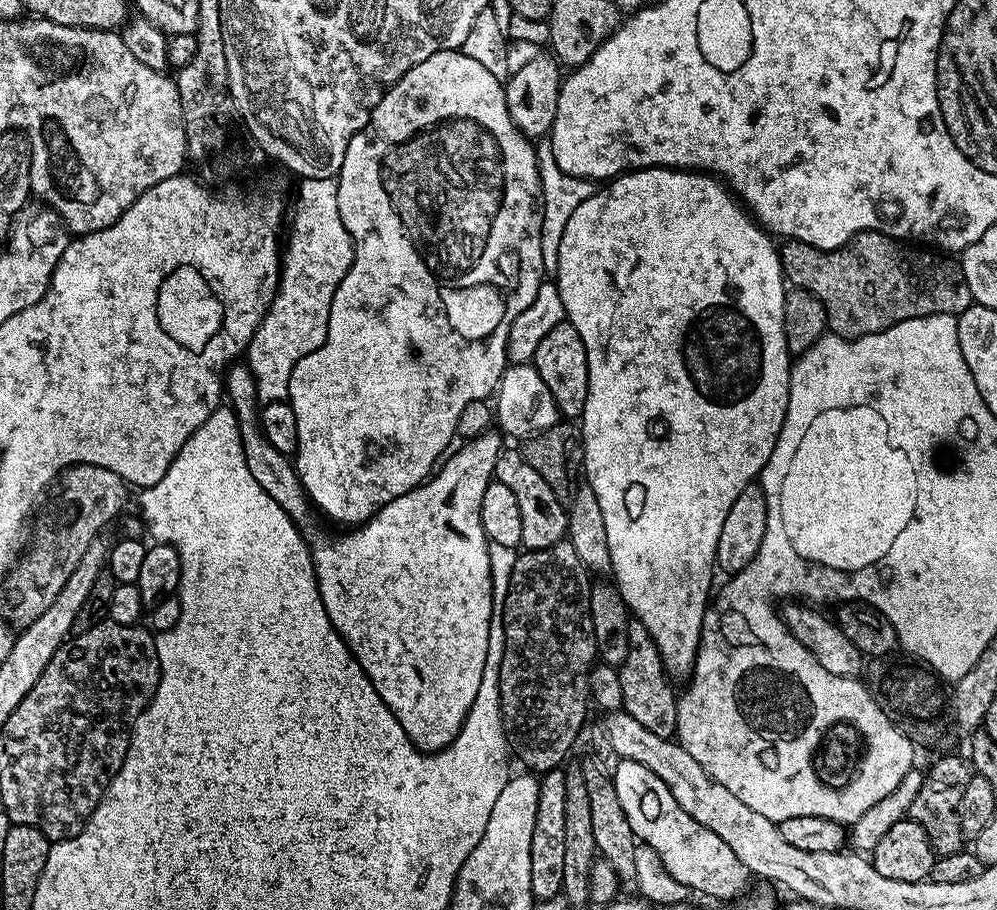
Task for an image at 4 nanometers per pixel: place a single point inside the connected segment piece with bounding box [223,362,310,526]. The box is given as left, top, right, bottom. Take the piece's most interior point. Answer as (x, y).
(276, 473)

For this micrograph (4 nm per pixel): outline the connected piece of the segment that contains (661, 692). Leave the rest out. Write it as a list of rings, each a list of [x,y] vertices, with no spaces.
[[[635,618],[628,621],[628,653],[624,663],[619,665],[618,671],[622,686],[623,711],[642,722],[642,726],[646,726],[646,730],[651,730],[653,734],[675,737],[678,718],[677,689],[672,689],[673,681],[664,666],[664,658],[660,655],[650,630],[646,630],[642,621]]]

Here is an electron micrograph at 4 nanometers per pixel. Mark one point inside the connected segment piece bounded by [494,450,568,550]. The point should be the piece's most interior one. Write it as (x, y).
(544, 517)

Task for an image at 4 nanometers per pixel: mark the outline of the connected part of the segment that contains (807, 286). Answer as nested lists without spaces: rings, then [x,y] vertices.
[[[860,232],[851,240],[847,240],[841,248],[829,252],[810,246],[806,242],[790,239],[785,239],[779,245],[778,251],[787,283],[793,288],[808,291],[814,298],[821,300],[822,306],[828,312],[827,327],[835,335],[842,336],[845,340],[857,340],[859,336],[881,332],[910,318],[934,314],[950,314],[957,317],[974,302],[970,286],[966,286],[964,272],[955,259],[932,250],[919,252],[916,248],[919,247],[909,246],[884,232]]]

